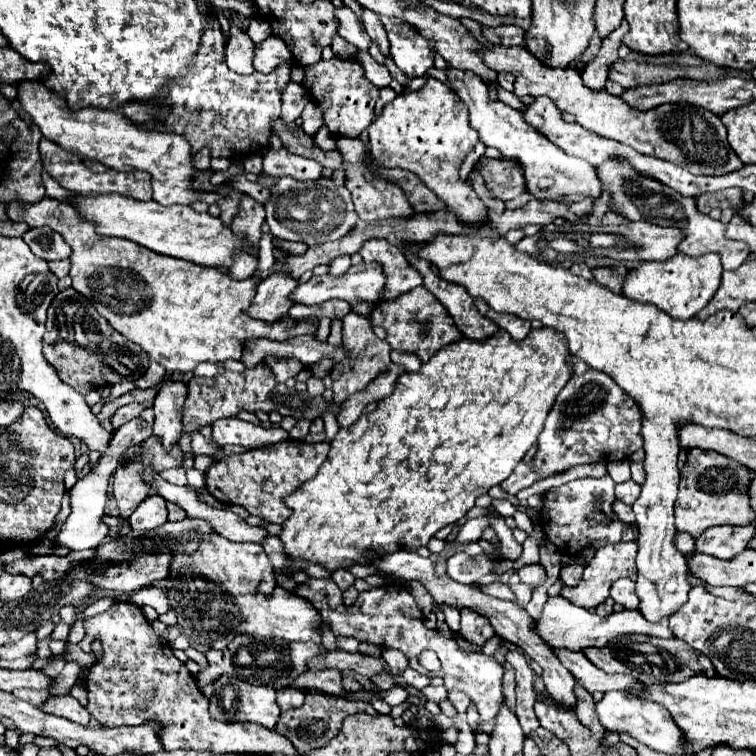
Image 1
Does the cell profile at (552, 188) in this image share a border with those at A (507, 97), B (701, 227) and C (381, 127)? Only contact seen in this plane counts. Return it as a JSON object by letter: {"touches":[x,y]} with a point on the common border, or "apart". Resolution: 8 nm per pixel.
{"A":{"touches":[510,106]},"B":{"touches":[598,177]},"C":{"touches":[467,109]}}

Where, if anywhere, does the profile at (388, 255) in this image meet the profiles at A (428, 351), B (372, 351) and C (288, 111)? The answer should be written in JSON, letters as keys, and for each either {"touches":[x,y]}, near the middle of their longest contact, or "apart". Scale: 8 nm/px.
{"A":{"touches":[402,295]},"B":"apart","C":"apart"}

